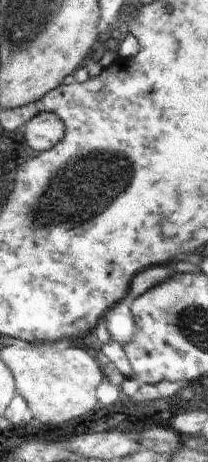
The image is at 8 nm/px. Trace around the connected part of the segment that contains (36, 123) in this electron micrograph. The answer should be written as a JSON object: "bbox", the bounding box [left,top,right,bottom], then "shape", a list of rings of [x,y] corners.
{"bbox":[24,111,67,151],"shape":[[[43,111],[27,122],[24,134],[25,142],[33,150],[48,151],[56,146],[67,134],[67,126],[56,114]]]}

